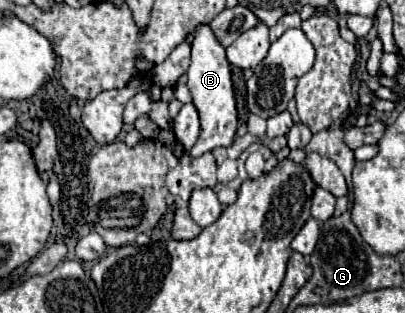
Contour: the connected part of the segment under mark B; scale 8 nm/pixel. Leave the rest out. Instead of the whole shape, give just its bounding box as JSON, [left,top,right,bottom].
[187,25,239,157]

